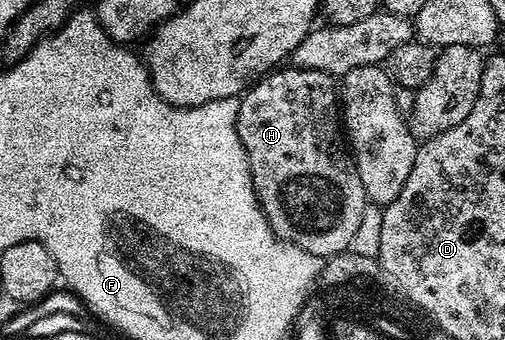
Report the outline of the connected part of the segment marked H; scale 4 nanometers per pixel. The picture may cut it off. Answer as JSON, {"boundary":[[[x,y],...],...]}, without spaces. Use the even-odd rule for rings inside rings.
{"boundary":[[[277,68],[265,74],[244,91],[238,108],[238,136],[246,148],[256,198],[277,238],[329,260],[351,247],[369,201],[342,133],[337,79],[317,70],[284,69]]]}

